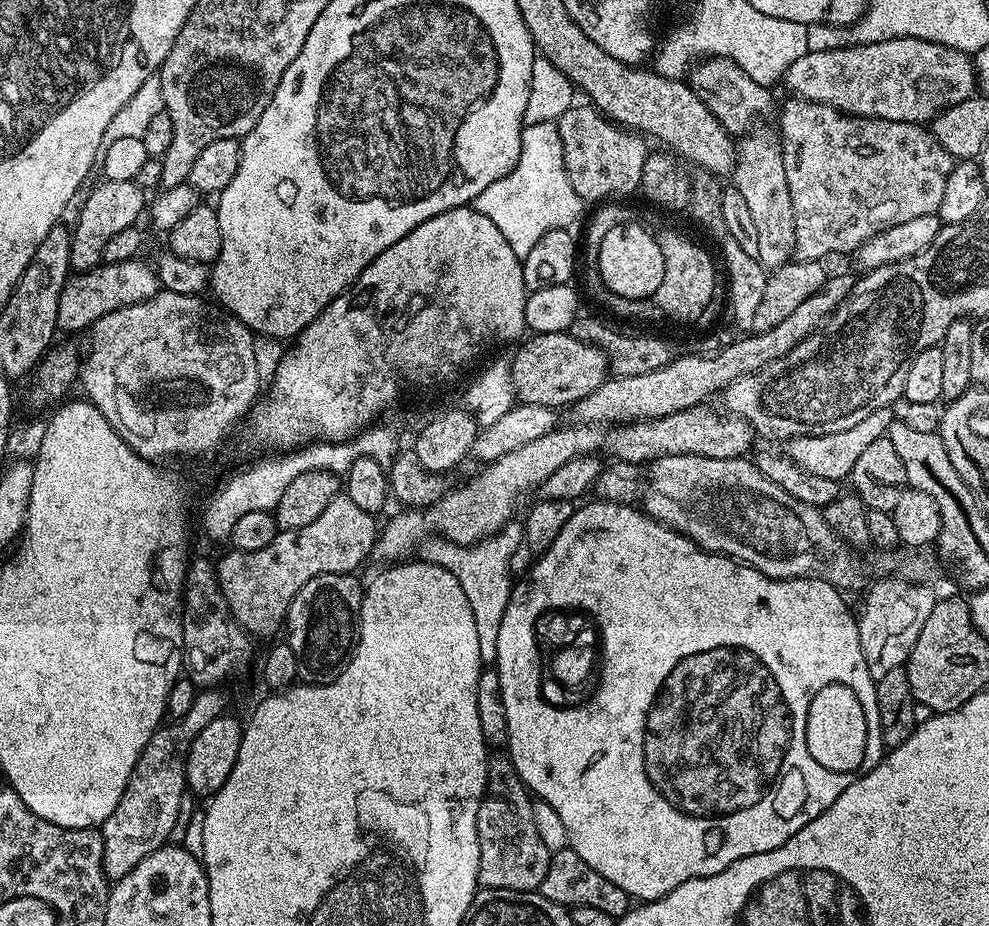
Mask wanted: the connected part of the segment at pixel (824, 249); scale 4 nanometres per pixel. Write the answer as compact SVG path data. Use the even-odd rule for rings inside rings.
M788 98L780 112L778 139L784 150L786 178L794 202L794 238L797 260L819 260L835 252L855 253L874 234L910 218L940 211L942 193L954 158L922 124L890 122L873 116L849 116L834 106Z

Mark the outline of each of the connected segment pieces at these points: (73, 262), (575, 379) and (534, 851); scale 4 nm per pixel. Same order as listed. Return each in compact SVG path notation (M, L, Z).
M101 179L92 189L87 189L88 197L81 199L80 213L76 225L71 225L72 245L70 246L70 269L73 273L88 272L102 261L102 250L106 250L110 238L122 230L133 227L139 216L146 212L146 192L136 185L135 180L114 182Z
M568 330L532 334L520 346L516 357L511 357L510 371L512 388L516 392L517 401L521 404L560 410L563 409L563 404L577 404L579 400L586 398L586 394L598 390L598 386L602 386L602 382L610 375L608 357L602 349L587 344L585 340L574 338Z
M507 754L489 755L484 799L478 806L478 874L480 888L534 892L550 866L552 853L542 842L534 820L534 800Z

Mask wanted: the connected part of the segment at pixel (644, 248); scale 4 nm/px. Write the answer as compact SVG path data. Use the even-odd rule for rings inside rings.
M635 222L616 224L614 230L606 230L606 238L602 238L600 243L598 270L602 274L602 282L606 282L614 294L646 300L655 297L658 286L662 286L664 255L655 235L651 231L648 233L642 225Z

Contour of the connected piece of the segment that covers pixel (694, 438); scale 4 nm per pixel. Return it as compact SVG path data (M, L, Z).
M701 406L682 410L678 414L663 416L657 420L638 420L627 423L617 431L620 432L617 436L607 437L606 450L608 448L609 454L616 460L641 466L647 465L660 456L681 456L682 454L694 454L702 458L747 457L753 451L752 427L745 420L724 416L715 416L708 406Z

